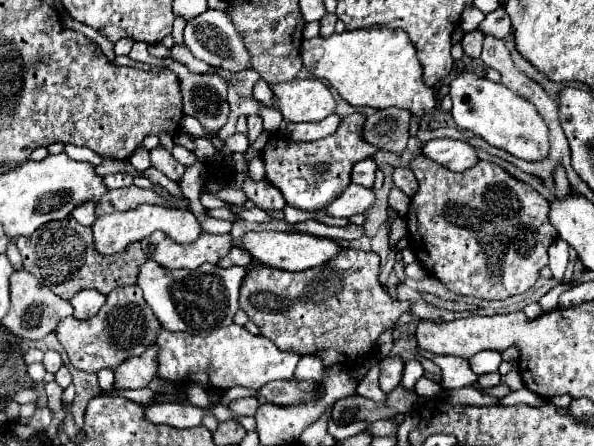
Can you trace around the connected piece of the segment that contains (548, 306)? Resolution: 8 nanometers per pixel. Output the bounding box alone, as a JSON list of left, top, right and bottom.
[538,283,571,312]

